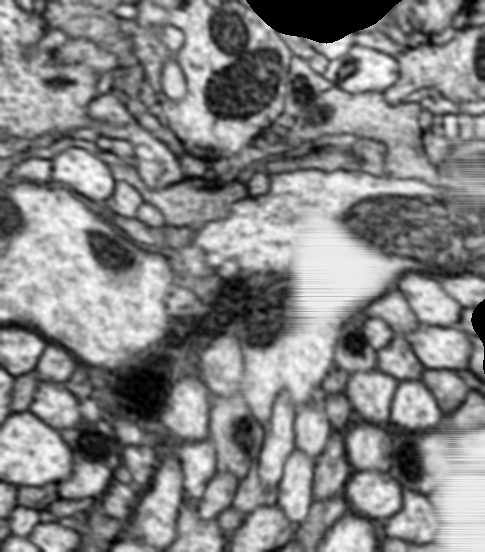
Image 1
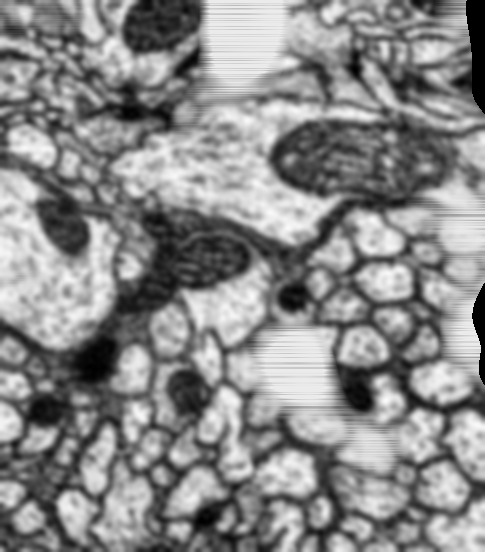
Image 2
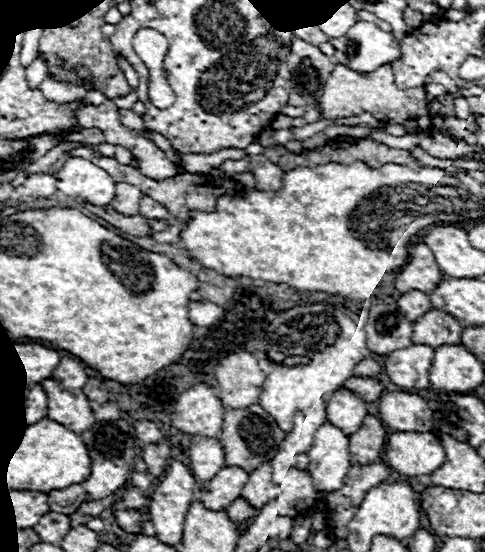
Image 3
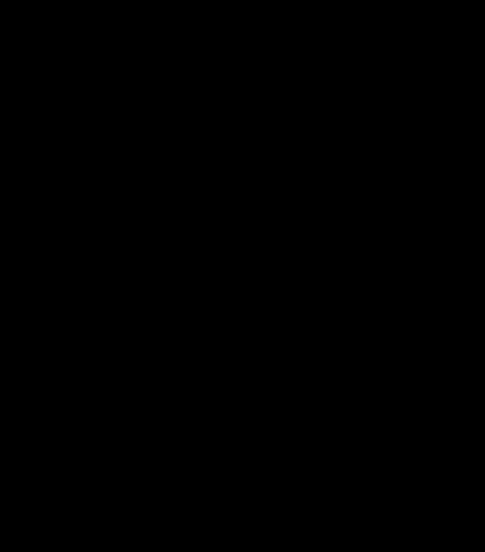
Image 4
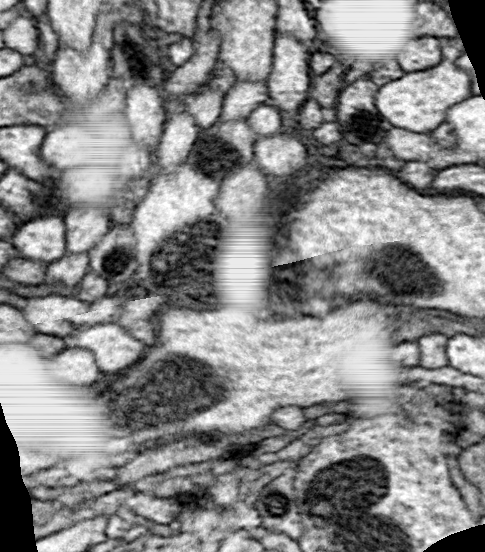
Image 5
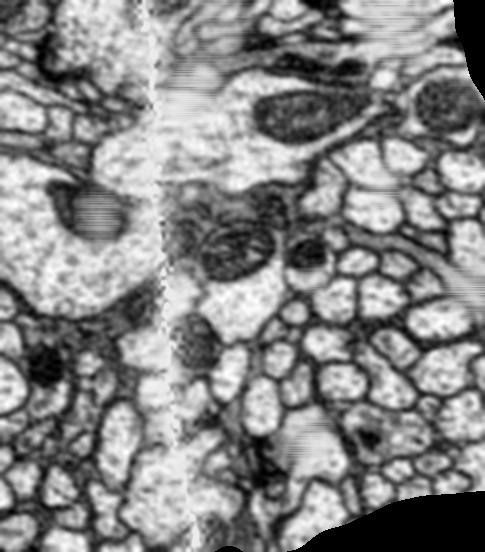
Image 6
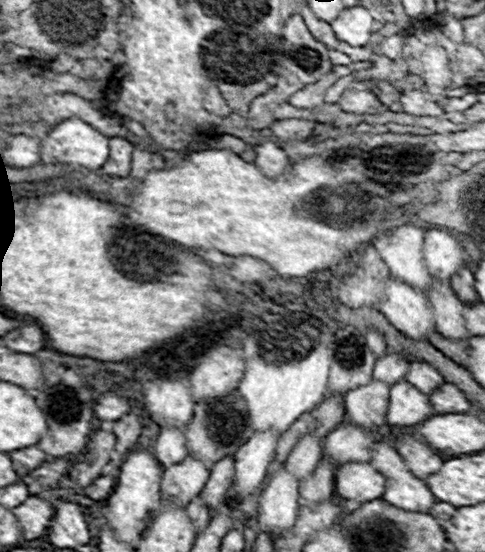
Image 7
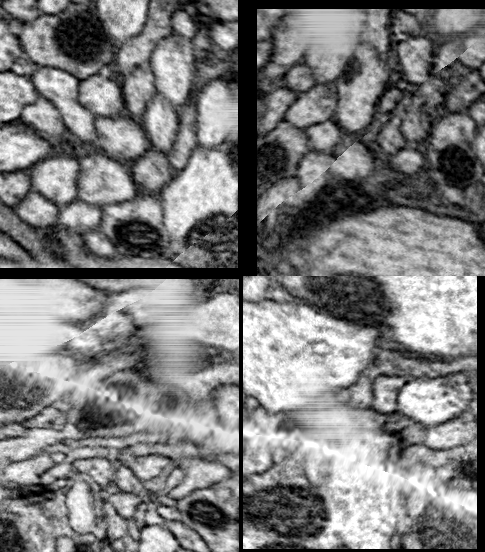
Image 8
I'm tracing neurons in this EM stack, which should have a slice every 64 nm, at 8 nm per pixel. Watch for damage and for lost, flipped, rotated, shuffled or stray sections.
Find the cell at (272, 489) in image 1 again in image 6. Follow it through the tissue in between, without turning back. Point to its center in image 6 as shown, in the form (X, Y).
(197, 401)

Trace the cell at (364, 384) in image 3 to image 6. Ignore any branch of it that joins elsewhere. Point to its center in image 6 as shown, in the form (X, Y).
(277, 329)

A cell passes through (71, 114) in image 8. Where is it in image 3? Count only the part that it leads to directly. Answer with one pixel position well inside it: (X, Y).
(464, 470)

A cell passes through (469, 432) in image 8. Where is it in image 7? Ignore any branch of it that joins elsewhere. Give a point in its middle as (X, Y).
(66, 105)

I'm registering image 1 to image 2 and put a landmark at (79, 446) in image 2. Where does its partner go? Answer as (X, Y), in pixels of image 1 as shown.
(133, 496)

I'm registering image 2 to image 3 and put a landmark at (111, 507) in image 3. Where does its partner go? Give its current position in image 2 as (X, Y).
(39, 463)

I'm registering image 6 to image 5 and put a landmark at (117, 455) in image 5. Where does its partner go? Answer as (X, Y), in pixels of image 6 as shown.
(388, 66)

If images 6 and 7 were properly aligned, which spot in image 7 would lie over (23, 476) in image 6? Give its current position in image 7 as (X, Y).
(35, 514)

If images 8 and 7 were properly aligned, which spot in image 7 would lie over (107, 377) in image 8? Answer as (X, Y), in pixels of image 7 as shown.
(390, 192)

